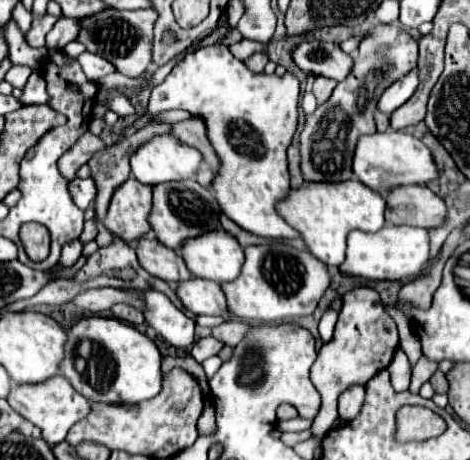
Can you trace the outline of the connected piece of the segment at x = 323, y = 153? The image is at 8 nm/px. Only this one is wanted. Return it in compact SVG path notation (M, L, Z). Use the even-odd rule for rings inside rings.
M379 25L361 41L359 57L355 59L351 75L343 83L337 83L329 101L319 105L315 113L305 119L305 127L299 135L299 153L301 173L307 183L339 183L351 179L351 163L359 137L377 131L373 113L383 91L415 65L417 41L401 27Z

